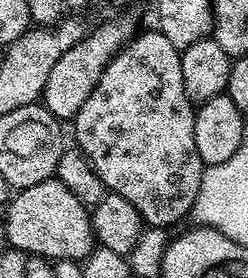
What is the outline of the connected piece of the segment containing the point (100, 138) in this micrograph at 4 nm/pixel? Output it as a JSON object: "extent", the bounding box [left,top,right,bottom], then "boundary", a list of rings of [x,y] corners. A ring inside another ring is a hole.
{"extent":[74,31,206,230],"boundary":[[[158,31],[137,32],[121,52],[110,59],[97,86],[74,118],[75,148],[91,163],[105,190],[122,195],[122,199],[138,211],[145,226],[154,229],[167,230],[168,225],[176,225],[191,214],[206,168],[194,144],[196,109],[186,95],[186,87],[182,87],[180,54],[181,50],[176,49],[166,35]]]}

